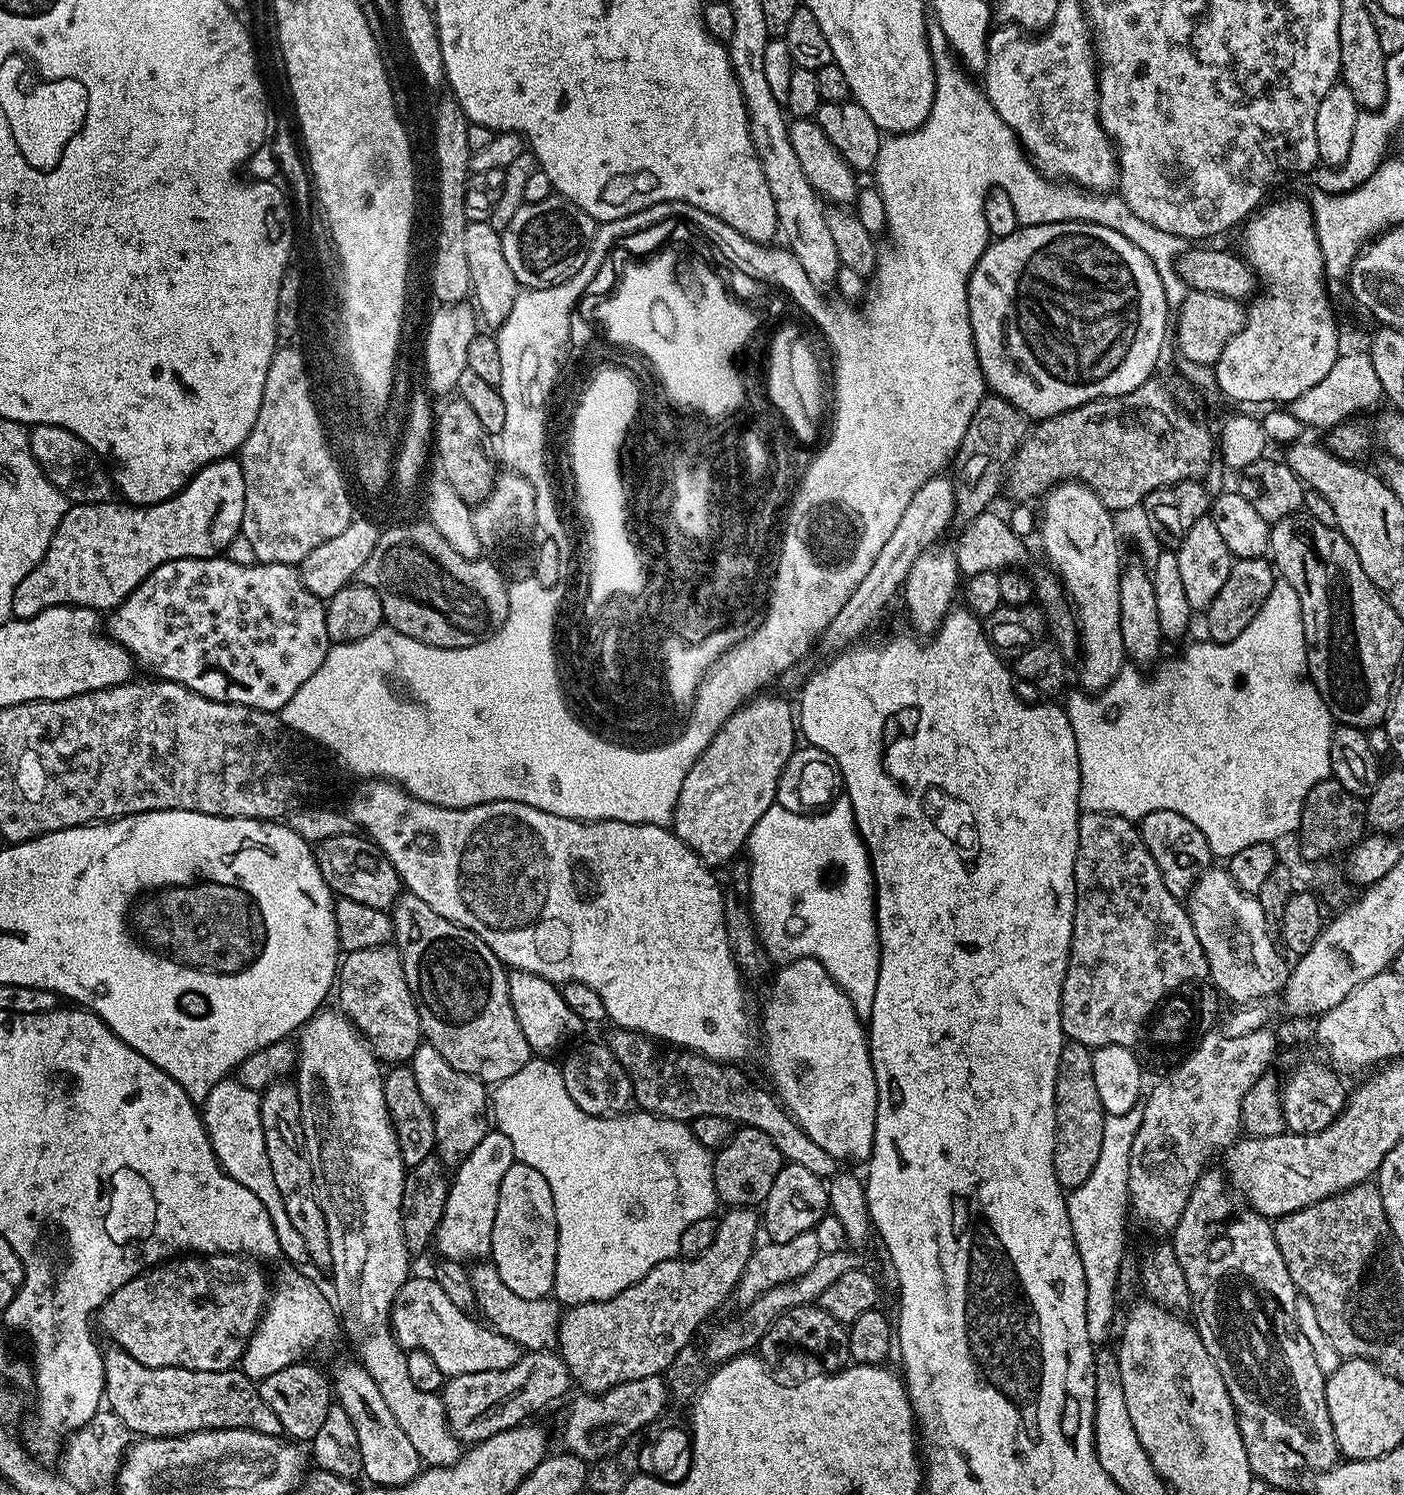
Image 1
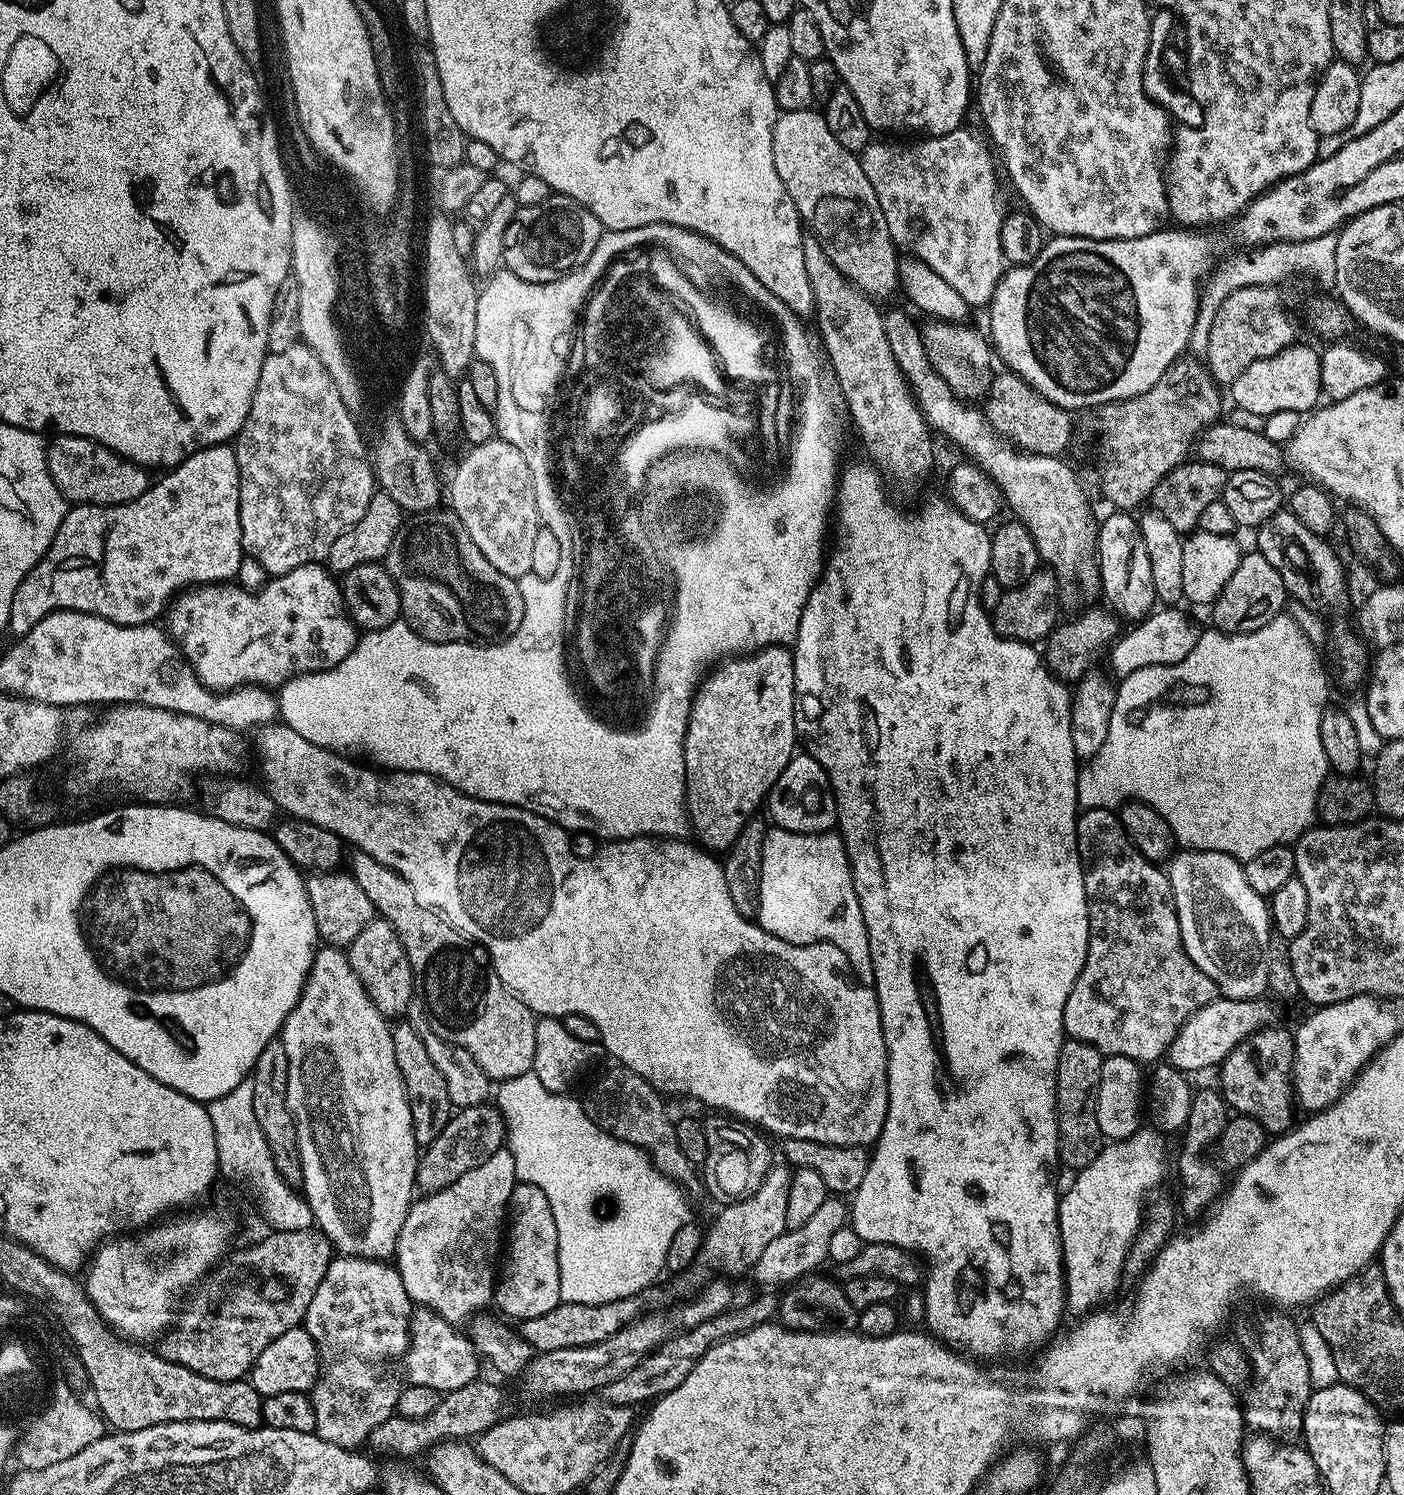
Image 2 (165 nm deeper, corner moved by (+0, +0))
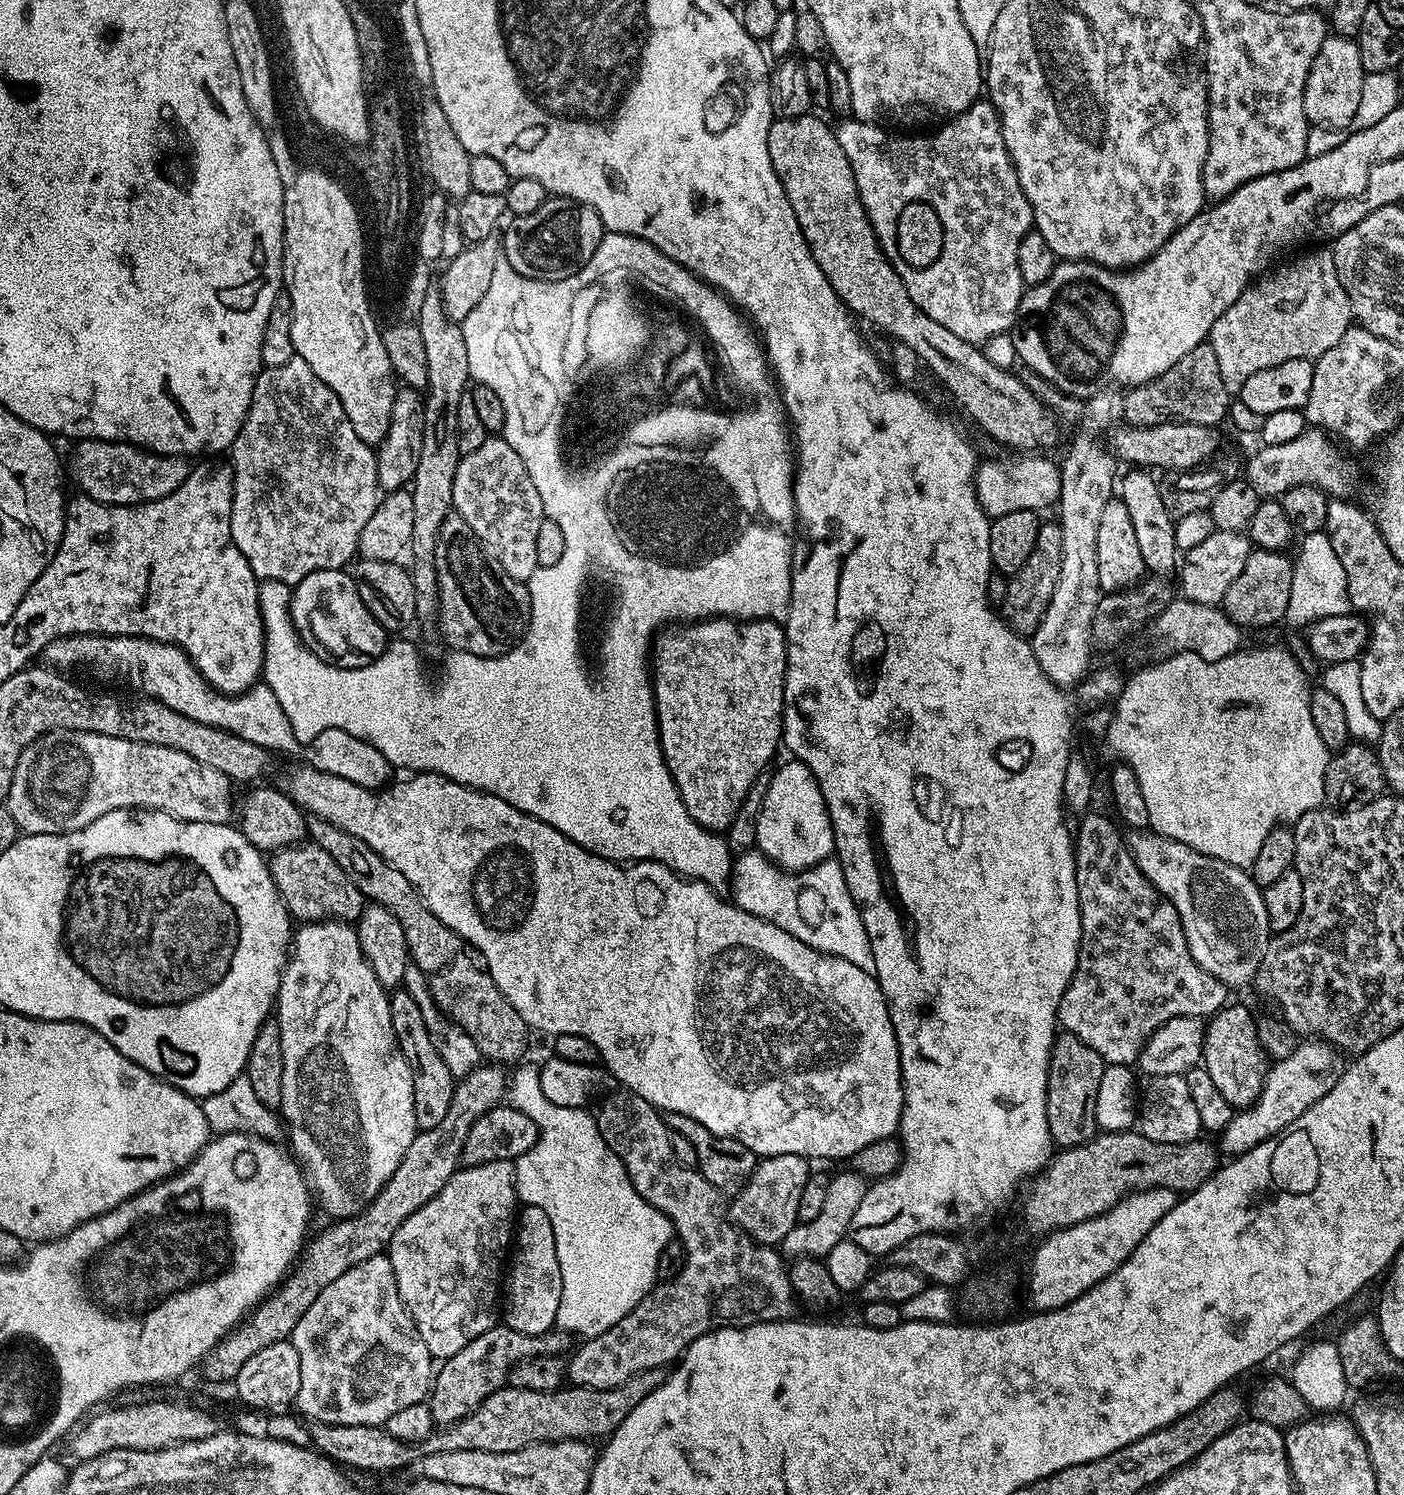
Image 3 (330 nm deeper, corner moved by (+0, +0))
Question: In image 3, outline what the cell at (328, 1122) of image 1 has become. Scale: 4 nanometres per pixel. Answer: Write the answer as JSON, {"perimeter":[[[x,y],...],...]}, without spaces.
{"perimeter":[[[341,919],[321,920],[319,922],[304,922],[299,925],[300,929],[295,929],[294,935],[290,940],[290,959],[285,963],[284,971],[280,978],[280,991],[278,993],[278,1010],[280,1008],[280,1016],[278,1015],[278,1023],[280,1026],[280,1037],[282,1038],[282,1116],[288,1119],[288,1128],[292,1131],[291,1151],[299,1158],[299,1161],[306,1169],[307,1175],[310,1177],[311,1183],[320,1191],[320,1200],[324,1203],[324,1208],[328,1212],[333,1212],[336,1216],[348,1216],[344,1218],[352,1218],[352,1215],[363,1213],[364,1209],[371,1204],[374,1197],[386,1186],[388,1179],[394,1174],[394,1170],[398,1170],[398,1166],[402,1162],[402,1158],[406,1154],[406,1150],[410,1146],[410,1142],[414,1142],[414,1138],[418,1135],[416,1127],[416,1119],[414,1118],[414,1086],[412,1085],[412,1071],[408,1065],[408,1060],[402,1054],[402,1050],[398,1046],[398,1038],[394,1034],[394,1022],[390,1022],[390,1002],[388,1001],[389,993],[378,982],[378,978],[374,974],[374,970],[367,957],[364,956],[364,951],[360,945],[360,939],[356,933],[355,927],[351,923]]]}

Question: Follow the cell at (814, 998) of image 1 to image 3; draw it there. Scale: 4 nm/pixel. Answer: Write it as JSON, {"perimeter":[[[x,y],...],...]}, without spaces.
{"perimeter":[[[421,771],[419,774],[409,776],[412,776],[409,780],[404,780],[401,784],[394,785],[393,788],[388,786],[383,790],[376,791],[355,785],[354,782],[347,781],[346,778],[332,776],[329,773],[320,773],[319,783],[321,785],[325,784],[328,789],[318,789],[316,800],[310,801],[308,808],[312,811],[312,814],[319,813],[316,812],[319,808],[328,808],[328,812],[326,812],[327,819],[350,834],[354,834],[356,838],[362,838],[362,842],[366,842],[386,863],[394,866],[394,870],[406,874],[406,878],[419,891],[425,906],[447,928],[457,932],[467,944],[474,945],[483,954],[486,958],[488,972],[494,978],[498,990],[502,990],[502,994],[510,1002],[510,1006],[514,1006],[514,1010],[518,1010],[518,1014],[524,1019],[524,1023],[528,1025],[529,1029],[536,1031],[537,1028],[540,1032],[549,1032],[549,1037],[552,1038],[561,1036],[562,1034],[574,1034],[575,1036],[586,1038],[600,1052],[600,1060],[603,1067],[611,1072],[613,1081],[617,1085],[625,1084],[628,1087],[625,1089],[631,1095],[646,1098],[646,1102],[653,1104],[661,1113],[677,1112],[678,1115],[685,1116],[688,1122],[701,1124],[706,1130],[710,1130],[716,1136],[728,1136],[731,1140],[737,1140],[739,1144],[746,1146],[760,1158],[777,1156],[778,1154],[798,1154],[805,1158],[811,1158],[813,1161],[815,1161],[814,1159],[846,1159],[847,1161],[849,1158],[856,1156],[860,1150],[865,1149],[866,1146],[870,1146],[872,1142],[878,1142],[879,1139],[886,1139],[897,1135],[900,1126],[900,1116],[904,1112],[904,1079],[900,1076],[900,1051],[898,1050],[898,1042],[894,1034],[892,1019],[888,1013],[888,1001],[885,1000],[880,989],[880,984],[873,973],[866,970],[858,970],[858,966],[854,966],[854,962],[846,962],[837,956],[830,956],[827,952],[820,952],[817,948],[806,946],[806,942],[794,938],[777,924],[772,924],[769,920],[763,920],[749,912],[743,912],[742,909],[736,907],[735,903],[728,901],[727,904],[726,901],[719,900],[716,897],[719,895],[713,889],[709,888],[708,885],[701,883],[700,880],[689,880],[685,877],[677,876],[671,868],[661,864],[658,860],[637,860],[635,862],[607,860],[598,854],[587,852],[582,846],[578,846],[573,840],[566,838],[558,830],[554,830],[554,826],[550,826],[533,816],[527,816],[522,810],[510,806],[510,802],[506,802],[497,796],[492,796],[490,793],[479,788],[468,788],[466,785],[448,780],[445,776],[440,776],[436,772]]]}

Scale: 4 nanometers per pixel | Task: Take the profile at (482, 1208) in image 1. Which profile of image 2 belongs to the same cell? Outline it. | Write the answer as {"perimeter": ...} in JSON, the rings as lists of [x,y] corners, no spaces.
{"perimeter":[[[502,1147],[490,1154],[482,1166],[466,1170],[446,1190],[425,1195],[420,1198],[424,1200],[413,1203],[406,1222],[402,1222],[394,1257],[394,1267],[400,1272],[402,1286],[406,1286],[413,1305],[427,1307],[456,1326],[459,1320],[467,1321],[493,1303],[502,1229],[517,1183],[512,1153]]]}

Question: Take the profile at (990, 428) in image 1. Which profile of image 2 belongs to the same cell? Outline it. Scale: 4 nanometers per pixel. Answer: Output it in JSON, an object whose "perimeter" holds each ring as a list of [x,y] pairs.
{"perimeter":[[[1000,370],[1000,373],[993,375],[987,381],[988,397],[982,403],[984,419],[987,420],[992,431],[1001,436],[1009,444],[1017,447],[1022,452],[1033,452],[1036,456],[1060,456],[1068,448],[1072,440],[1072,420],[1069,409],[1060,408],[1054,402],[1050,402],[1042,394],[1032,389],[1016,372]]]}

